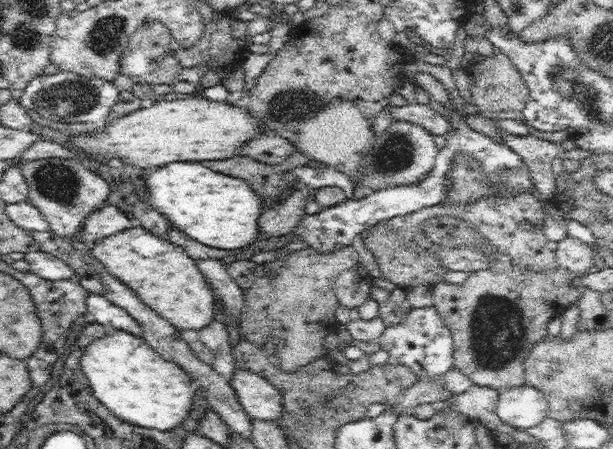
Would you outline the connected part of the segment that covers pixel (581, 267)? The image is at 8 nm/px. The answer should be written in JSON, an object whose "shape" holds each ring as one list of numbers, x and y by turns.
{"shape":[[568,236,558,242,556,260,561,268,583,275,583,273,594,271,593,254,595,250,593,246]]}

